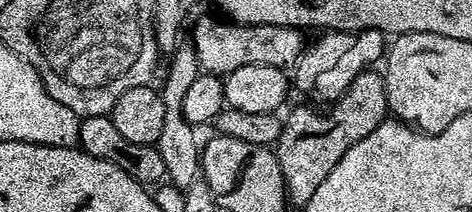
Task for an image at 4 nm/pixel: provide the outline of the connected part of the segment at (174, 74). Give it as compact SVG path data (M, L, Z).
M185 44L173 51L168 59L169 71L165 74L165 83L159 86L163 100L163 132L159 132L156 147L159 156L163 156L163 168L166 179L178 186L178 191L184 192L192 182L198 181L201 173L201 159L199 157L198 131L183 116L183 100L187 97L187 88L202 73L200 64L193 51L192 45Z

